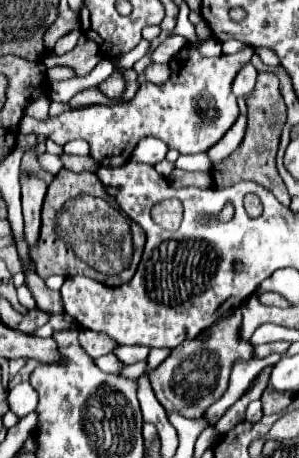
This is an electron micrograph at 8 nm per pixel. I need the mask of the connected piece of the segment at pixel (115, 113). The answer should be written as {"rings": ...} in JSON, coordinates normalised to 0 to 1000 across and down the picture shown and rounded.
{"rings":[[[625,94],[572,133],[572,168],[545,186],[485,181],[458,207],[411,229],[304,229],[258,242],[224,242],[184,260],[117,264],[77,255],[64,269],[70,290],[124,290],[217,317],[244,303],[278,303],[304,321],[304,343],[331,360],[411,360],[465,303],[512,295],[559,312],[565,325],[592,325],[605,338],[679,334],[719,317],[753,286],[793,264],[799,229],[773,203],[773,186],[793,159],[839,133],[846,107],[813,107],[786,120],[672,124],[659,103]]]}

